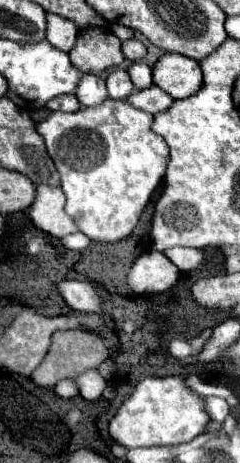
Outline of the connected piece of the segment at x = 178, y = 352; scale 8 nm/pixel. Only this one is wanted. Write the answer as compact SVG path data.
M172 338L172 342L168 344L168 352L174 358L184 358L184 356L194 356L194 350L190 348L190 344L184 338Z

